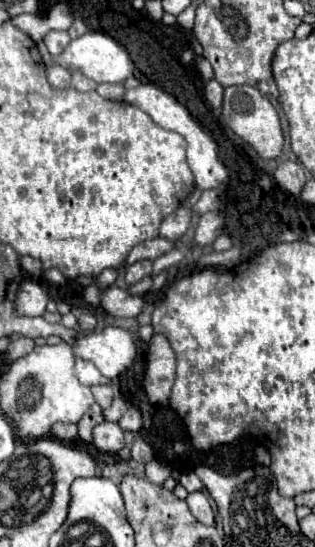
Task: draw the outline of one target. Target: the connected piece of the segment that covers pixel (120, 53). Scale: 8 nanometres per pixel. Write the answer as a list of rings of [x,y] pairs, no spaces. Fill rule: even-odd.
[[[86,32],[84,36],[72,40],[60,56],[50,56],[50,52],[44,46],[40,46],[40,48],[42,48],[42,56],[44,56],[46,64],[64,64],[64,68],[68,68],[70,72],[82,72],[84,76],[92,78],[98,84],[106,84],[106,82],[122,84],[134,72],[134,64],[130,60],[126,48],[120,46],[114,38],[100,34],[100,32]]]

